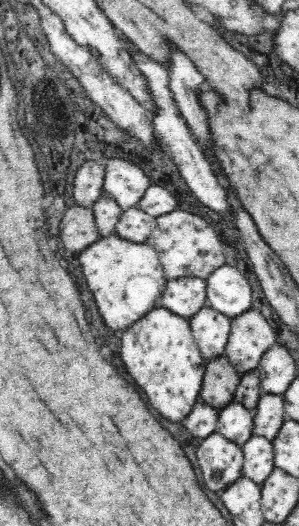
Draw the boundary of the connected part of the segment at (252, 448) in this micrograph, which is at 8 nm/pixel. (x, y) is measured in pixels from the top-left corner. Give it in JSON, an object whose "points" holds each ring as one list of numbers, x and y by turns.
{"points":[[253,436,241,446,244,453,242,477,261,487,275,469,273,444,268,439]]}

